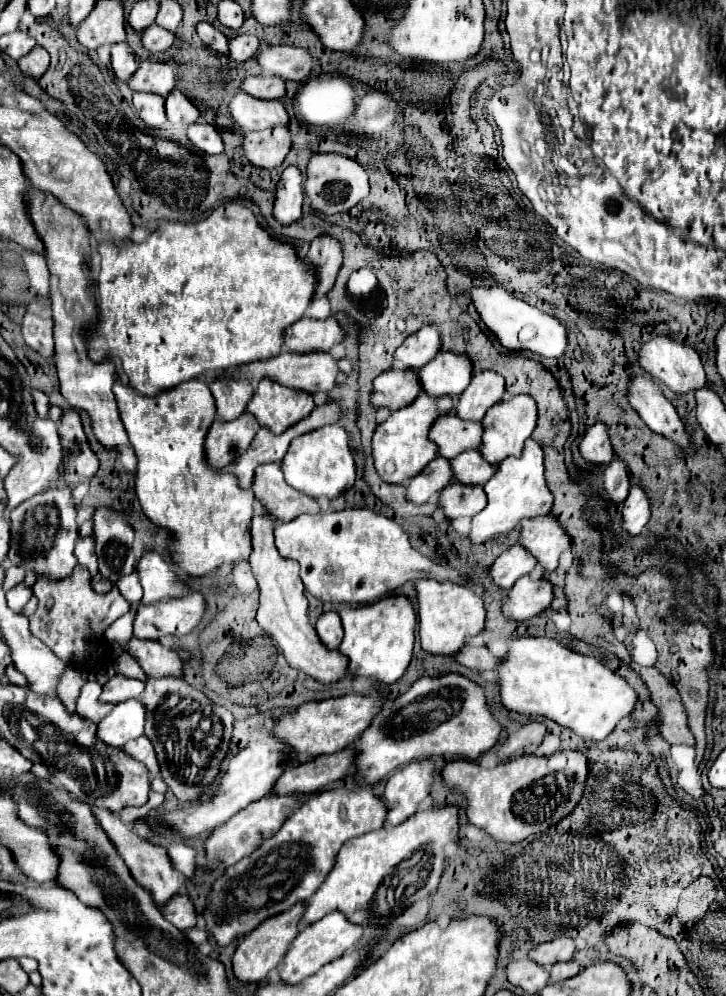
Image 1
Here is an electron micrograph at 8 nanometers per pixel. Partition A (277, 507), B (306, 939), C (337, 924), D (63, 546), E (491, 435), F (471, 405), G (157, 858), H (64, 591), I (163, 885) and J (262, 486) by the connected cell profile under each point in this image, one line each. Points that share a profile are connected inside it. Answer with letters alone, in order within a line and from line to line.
A J
B C
D
E
F
G I
H

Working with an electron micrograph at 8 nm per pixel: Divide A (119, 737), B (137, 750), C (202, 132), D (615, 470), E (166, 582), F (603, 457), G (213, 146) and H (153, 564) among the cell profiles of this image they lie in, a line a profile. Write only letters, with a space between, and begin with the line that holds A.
A
B
C G
D
E H
F

